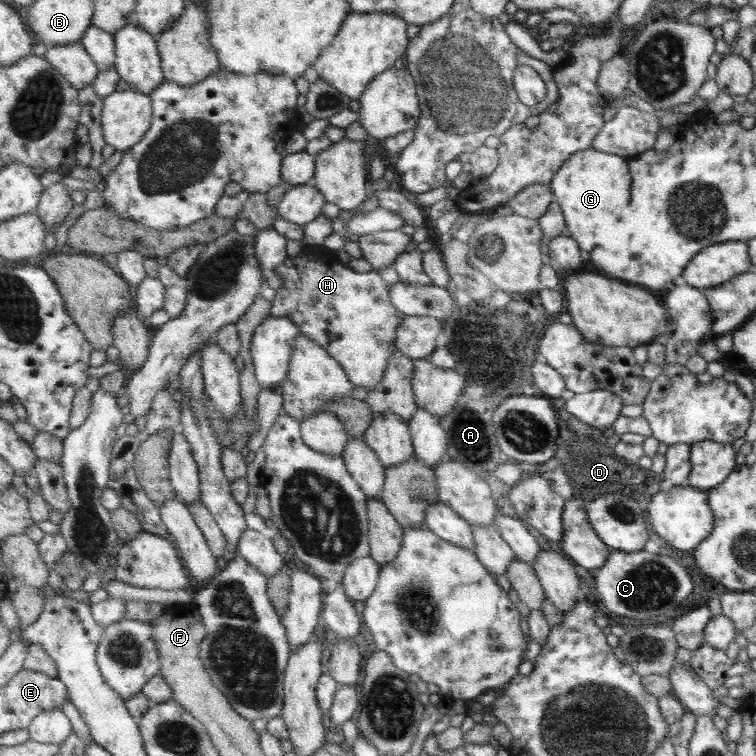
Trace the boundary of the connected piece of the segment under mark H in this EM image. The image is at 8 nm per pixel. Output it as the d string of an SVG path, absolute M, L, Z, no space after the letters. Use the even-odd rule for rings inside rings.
M306 245L295 256L288 256L275 271L282 278L284 285L276 291L272 300L271 316L292 320L303 335L317 342L321 348L325 348L329 355L341 364L357 387L369 391L379 386L385 378L393 354L398 351L397 330L406 314L397 310L392 301L391 287L377 270L355 272L347 264L339 262L335 252L327 247Z

